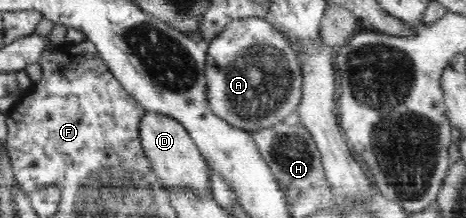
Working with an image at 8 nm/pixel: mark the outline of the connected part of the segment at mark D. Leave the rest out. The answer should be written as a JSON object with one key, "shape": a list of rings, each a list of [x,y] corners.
{"shape":[[[144,110],[140,140],[149,160],[148,165],[156,173],[157,182],[166,190],[167,195],[174,196],[176,192],[182,192],[196,196],[197,200],[214,200],[209,164],[178,121]]]}

